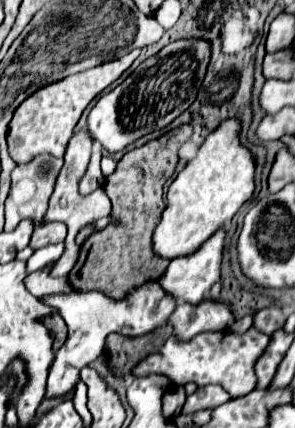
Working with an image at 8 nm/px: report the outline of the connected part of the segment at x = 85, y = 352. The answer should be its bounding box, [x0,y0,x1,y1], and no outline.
[39,281,175,399]

